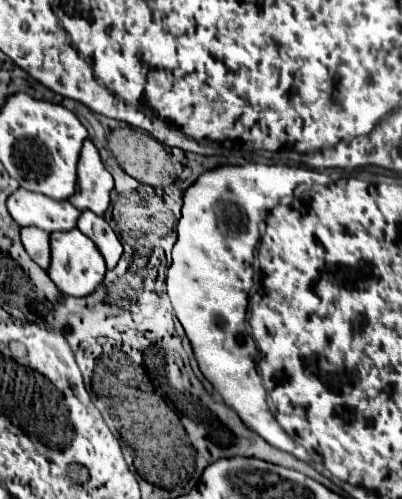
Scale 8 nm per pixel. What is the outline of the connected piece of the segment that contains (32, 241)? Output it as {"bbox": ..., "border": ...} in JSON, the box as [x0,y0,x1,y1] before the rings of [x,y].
{"bbox":[22,227,50,269],"border":[[[22,227],[22,245],[28,251],[28,255],[32,257],[32,261],[36,261],[42,269],[46,269],[50,265],[50,233],[42,231],[40,227]]]}

